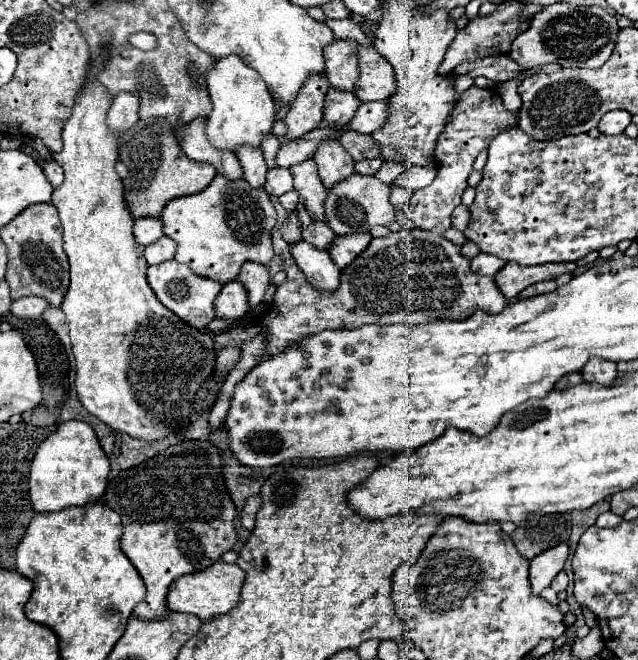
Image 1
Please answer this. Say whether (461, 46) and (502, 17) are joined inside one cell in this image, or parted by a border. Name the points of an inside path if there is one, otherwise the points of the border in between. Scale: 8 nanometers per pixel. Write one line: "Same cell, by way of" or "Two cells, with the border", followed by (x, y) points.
Same cell, by way of (494, 20)

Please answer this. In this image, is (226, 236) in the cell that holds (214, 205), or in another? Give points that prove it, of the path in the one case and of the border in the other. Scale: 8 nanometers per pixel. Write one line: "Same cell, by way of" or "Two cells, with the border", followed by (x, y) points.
Same cell, by way of (214, 223)

